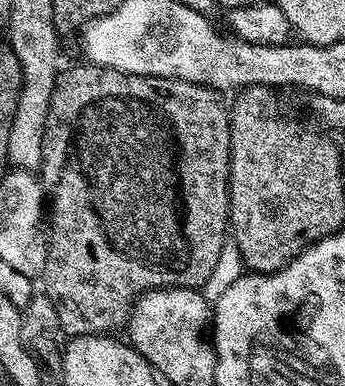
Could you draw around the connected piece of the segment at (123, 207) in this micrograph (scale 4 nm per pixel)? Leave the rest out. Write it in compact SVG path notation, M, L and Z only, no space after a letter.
M80 62L80 63L81 63L81 64L77 64L77 65L75 65L75 66L74 66L74 68L69 68L69 69L67 69L67 70L66 70L66 72L65 72L65 69L64 69L64 70L61 70L61 71L58 71L58 73L57 73L57 81L56 81L56 82L55 82L55 90L54 90L54 91L53 91L53 93L52 93L52 94L51 94L51 106L50 106L50 107L49 107L49 113L48 113L48 114L47 114L47 126L46 126L46 127L45 127L45 133L44 133L44 134L43 134L43 158L42 158L42 159L41 159L41 166L40 166L40 169L39 169L39 179L40 179L40 181L41 181L41 183L42 183L42 185L43 185L43 187L44 187L44 190L45 190L45 195L46 195L46 197L47 197L47 216L48 216L48 219L49 219L49 216L50 216L50 218L51 218L51 219L53 219L53 228L52 228L52 224L51 224L51 231L50 231L50 232L49 232L49 233L48 233L48 236L47 236L47 243L48 243L48 245L49 245L49 249L48 249L48 250L47 250L47 262L46 262L46 263L45 263L45 271L44 271L44 273L43 273L43 281L44 281L44 280L45 280L45 287L43 287L43 292L44 292L44 294L45 294L45 295L47 295L47 296L49 296L49 298L50 298L50 300L51 300L51 302L52 302L52 303L53 303L53 304L54 304L54 306L55 306L55 307L56 307L56 308L57 308L57 317L56 317L56 319L57 319L57 320L58 320L58 321L59 321L59 324L60 324L60 327L61 327L61 326L63 326L63 327L65 327L65 328L70 328L70 330L71 330L71 331L70 331L70 333L73 333L73 334L76 334L76 335L79 335L79 336L100 336L100 335L102 335L102 334L109 334L109 333L112 333L112 331L111 331L111 330L112 330L112 328L117 328L117 327L119 327L119 326L120 326L120 324L121 324L121 327L122 327L122 325L124 325L124 324L125 324L125 323L126 323L126 321L128 321L128 319L129 319L129 317L130 317L130 315L131 315L131 309L132 309L132 307L133 307L133 305L134 305L134 303L135 303L135 301L136 301L136 299L137 299L137 297L138 297L138 296L140 296L140 295L141 295L141 293L142 293L142 292L151 292L151 291L153 291L153 289L155 289L155 288L195 288L195 289L200 289L200 288L201 288L201 287L202 287L202 286L204 286L204 285L205 285L205 283L206 283L206 282L207 282L207 278L211 278L211 270L215 270L215 269L216 269L216 268L217 268L217 263L218 263L218 262L219 262L219 254L220 254L220 253L221 253L221 252L222 252L222 251L223 251L223 249L225 249L225 247L226 247L226 246L227 246L227 225L228 225L228 223L229 223L229 155L230 155L230 154L231 154L231 130L230 130L230 129L229 129L229 118L230 118L230 115L231 115L231 112L230 112L230 109L229 109L229 108L228 108L228 107L227 107L227 104L226 104L226 108L225 108L225 104L224 104L224 102L223 102L223 101L221 101L221 96L222 96L222 93L221 93L221 92L220 92L220 91L218 91L218 89L216 89L216 88L208 88L208 86L206 86L206 84L192 84L192 83L191 83L191 82L189 82L189 81L187 81L187 80L179 80L179 79L177 79L177 77L175 77L175 76L140 76L140 75L139 75L139 74L127 74L127 73L126 73L126 72L120 72L120 71L119 71L119 70L115 70L115 69L114 69L114 68L98 68L98 67L97 67L97 65L95 65L95 64L90 64L90 63L88 63L88 62Z

